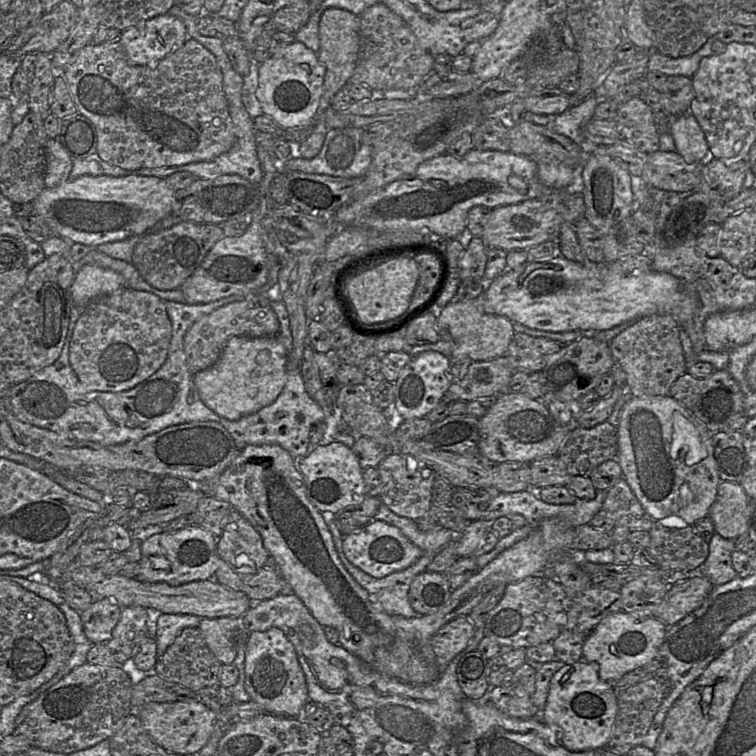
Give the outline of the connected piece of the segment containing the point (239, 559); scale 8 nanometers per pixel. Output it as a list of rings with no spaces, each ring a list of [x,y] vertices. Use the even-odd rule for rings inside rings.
[[[231,509],[228,523],[217,538],[217,554],[239,575],[254,574],[265,567],[269,553],[263,546],[261,535],[238,511]]]

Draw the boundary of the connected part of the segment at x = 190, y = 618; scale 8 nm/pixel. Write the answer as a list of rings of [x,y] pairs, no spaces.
[[[161,613],[157,620],[156,644],[158,659],[187,627],[198,627],[202,618],[193,614]]]

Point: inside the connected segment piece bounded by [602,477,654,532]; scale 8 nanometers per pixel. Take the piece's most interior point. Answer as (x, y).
(622, 506)

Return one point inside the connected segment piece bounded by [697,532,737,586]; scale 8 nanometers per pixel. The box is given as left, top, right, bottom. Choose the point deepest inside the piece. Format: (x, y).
(718, 568)

